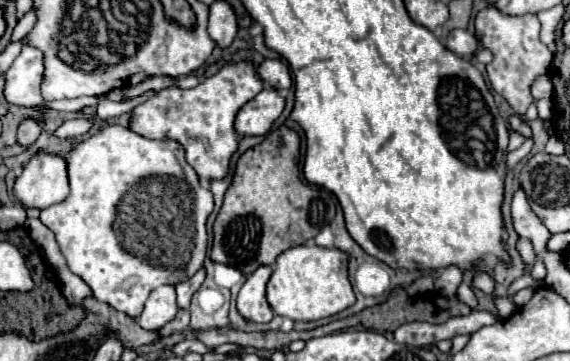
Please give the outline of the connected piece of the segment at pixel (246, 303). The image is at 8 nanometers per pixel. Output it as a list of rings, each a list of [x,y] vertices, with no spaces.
[[[262,265],[254,273],[248,275],[246,283],[242,285],[238,293],[238,311],[256,323],[266,323],[274,317],[274,311],[270,311],[270,303],[266,303],[266,283],[272,275],[272,267]]]

